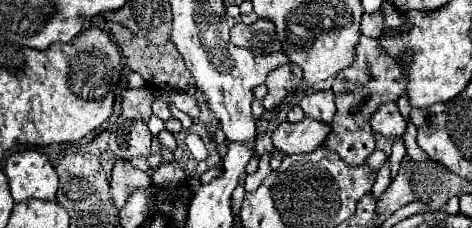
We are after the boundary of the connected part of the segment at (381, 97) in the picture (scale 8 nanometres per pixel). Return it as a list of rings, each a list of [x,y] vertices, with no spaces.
[[[361,37],[355,47],[353,65],[345,67],[345,71],[339,71],[333,81],[337,113],[335,113],[335,119],[329,123],[331,131],[329,131],[323,147],[329,147],[345,163],[349,163],[353,167],[363,165],[375,149],[375,137],[373,137],[373,131],[369,125],[371,113],[381,103],[391,103],[393,99],[399,99],[403,91],[405,91],[405,81],[401,77],[401,69],[393,63],[393,59],[389,55],[385,55],[381,51],[377,39]]]

